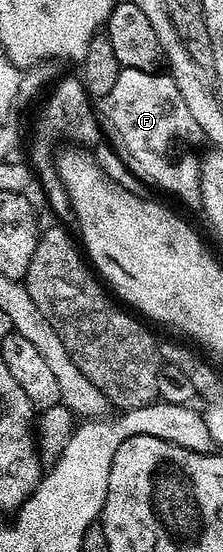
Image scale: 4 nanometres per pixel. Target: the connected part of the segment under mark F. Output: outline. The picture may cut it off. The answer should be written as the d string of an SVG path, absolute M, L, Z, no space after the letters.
M122 68L121 73L116 79L115 86L112 87L106 95L98 99L95 104L95 120L101 123L101 128L105 131L104 139L115 150L115 154L119 154L119 158L124 162L130 170L139 177L146 185L158 184L165 192L170 192L173 196L178 196L185 204L194 204L194 206L201 203L201 161L202 157L197 156L197 143L202 143L203 137L197 131L197 123L195 118L191 118L190 112L187 110L187 105L183 102L183 98L179 94L179 86L175 86L175 82L167 74L162 74L160 71L154 70L151 72L144 72L143 70L135 70L134 68Z

